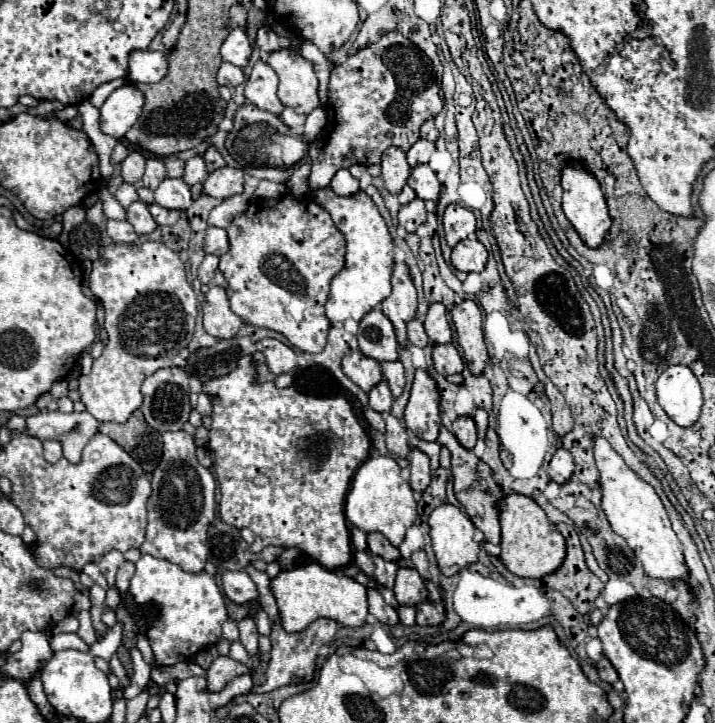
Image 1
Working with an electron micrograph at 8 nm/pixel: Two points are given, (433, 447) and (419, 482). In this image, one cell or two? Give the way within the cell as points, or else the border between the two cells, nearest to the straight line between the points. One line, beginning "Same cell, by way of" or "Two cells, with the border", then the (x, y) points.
Two cells, with the border (410, 447), (419, 448), (419, 450), (422, 450), (423, 452), (425, 452), (425, 454), (429, 455), (430, 471), (432, 471)

